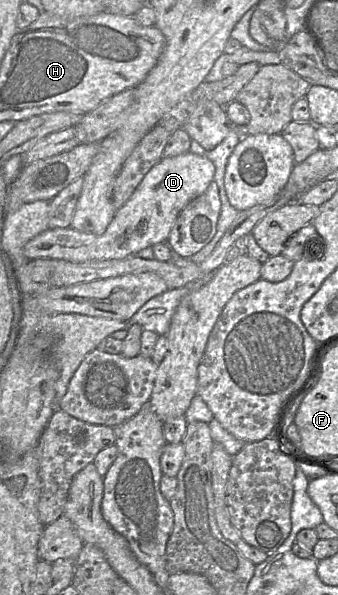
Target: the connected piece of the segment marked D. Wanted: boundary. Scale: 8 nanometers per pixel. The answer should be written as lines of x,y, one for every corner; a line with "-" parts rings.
186,152
162,158
144,176
127,202
116,211
113,220
101,235
79,232
71,227
47,229
24,246
24,255
32,259
53,259
83,263
123,259
139,251
167,242
180,212
199,197
213,181
214,164
205,156

